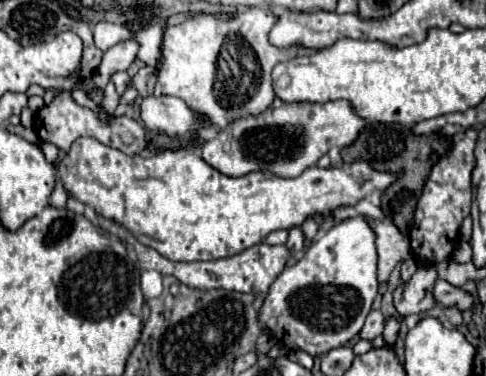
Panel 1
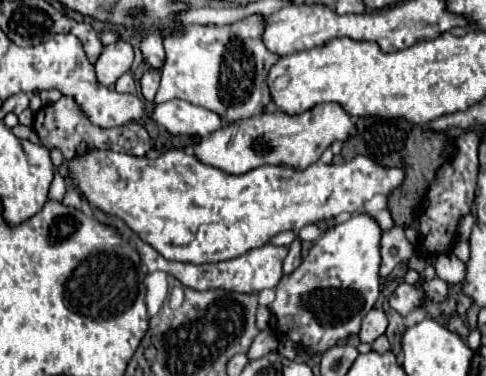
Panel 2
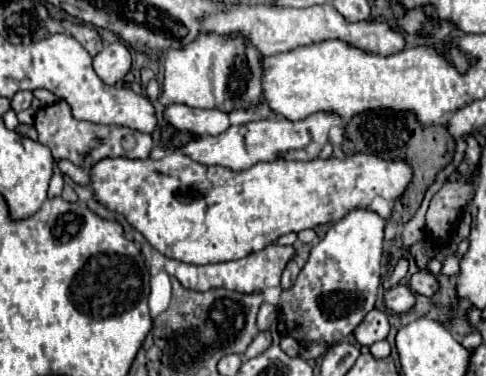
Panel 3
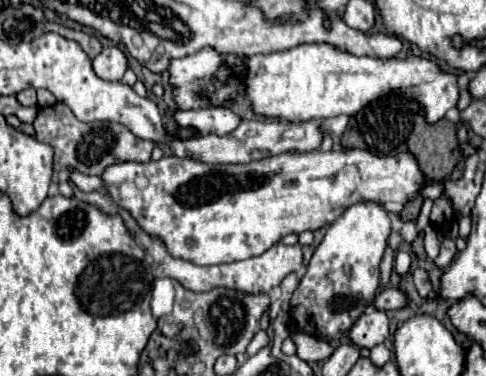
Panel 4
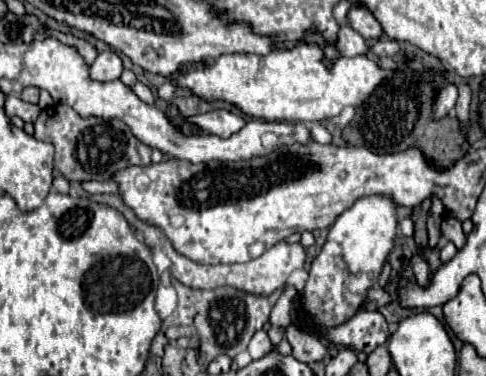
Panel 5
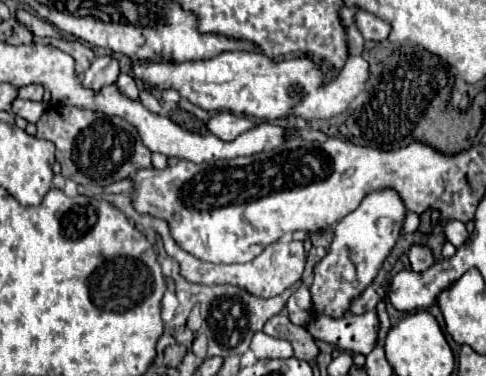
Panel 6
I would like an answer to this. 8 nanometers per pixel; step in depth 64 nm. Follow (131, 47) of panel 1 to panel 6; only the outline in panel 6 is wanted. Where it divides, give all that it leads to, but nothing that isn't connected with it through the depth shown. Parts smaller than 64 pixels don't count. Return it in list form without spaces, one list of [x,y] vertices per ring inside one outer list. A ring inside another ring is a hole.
[[[98,56],[92,62],[92,66],[84,72],[82,84],[86,88],[100,90],[102,86],[114,84],[118,80],[118,74],[120,74],[120,66],[118,66],[118,60],[114,56]]]

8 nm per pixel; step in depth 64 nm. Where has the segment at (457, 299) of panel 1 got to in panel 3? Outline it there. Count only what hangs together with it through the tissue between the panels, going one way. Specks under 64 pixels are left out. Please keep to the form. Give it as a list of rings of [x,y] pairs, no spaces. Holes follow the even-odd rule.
[[[414,272],[410,276],[410,288],[422,296],[434,296],[440,290],[440,282],[430,272]]]

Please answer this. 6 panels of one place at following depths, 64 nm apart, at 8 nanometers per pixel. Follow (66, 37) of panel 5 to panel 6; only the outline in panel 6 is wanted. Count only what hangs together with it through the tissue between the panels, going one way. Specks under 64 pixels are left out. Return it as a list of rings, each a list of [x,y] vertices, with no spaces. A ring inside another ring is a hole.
[[[44,38],[44,42],[54,44],[54,46],[58,46],[58,48],[64,50],[64,52],[70,52],[70,54],[74,56],[74,60],[76,60],[76,70],[78,70],[78,74],[86,72],[88,66],[92,64],[92,60],[96,58],[94,52],[92,52],[92,48],[90,48],[88,44],[78,42],[78,40],[66,40],[66,38]]]

